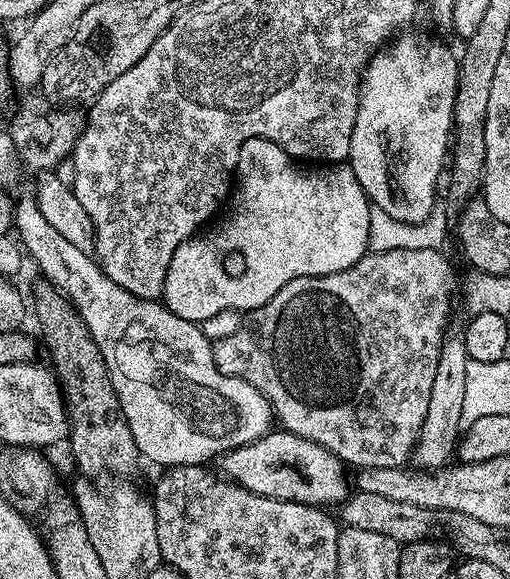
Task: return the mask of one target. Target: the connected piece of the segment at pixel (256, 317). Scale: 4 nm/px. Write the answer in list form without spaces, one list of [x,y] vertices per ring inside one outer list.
[[[401,249],[383,253],[367,252],[352,267],[336,271],[332,275],[292,279],[268,303],[249,310],[248,316],[234,334],[213,342],[214,362],[220,371],[233,377],[242,377],[270,400],[277,424],[287,433],[295,433],[312,443],[320,443],[332,455],[355,470],[403,468],[411,460],[414,445],[418,442],[420,427],[424,427],[424,415],[428,411],[428,395],[432,395],[432,379],[436,379],[436,363],[440,359],[440,347],[448,336],[446,320],[450,317],[450,288],[454,285],[454,269],[448,258],[438,249]]]

